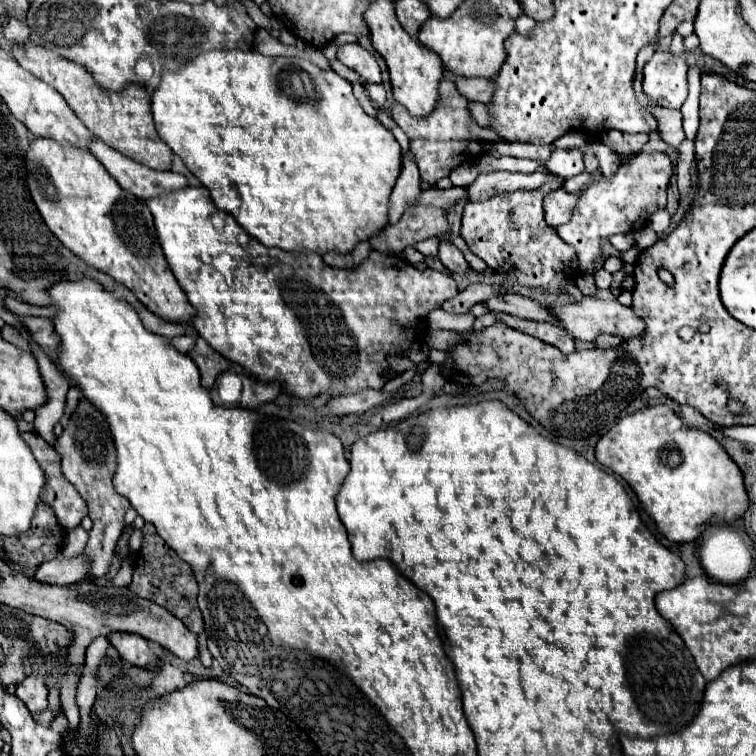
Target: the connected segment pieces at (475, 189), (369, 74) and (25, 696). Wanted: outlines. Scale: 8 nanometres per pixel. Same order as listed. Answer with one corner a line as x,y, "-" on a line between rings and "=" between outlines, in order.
537,169
535,173
509,173
509,171
495,171
479,175
469,185
471,201
483,201
497,197
499,193
505,195
509,191
535,191
547,181
547,169
=
359,43
337,47
337,59
349,69
357,71
369,83
381,83
381,71
375,57
369,51
365,51
=
39,673
29,675
21,683
21,701
29,707
31,713
39,713
39,711
47,709
47,687

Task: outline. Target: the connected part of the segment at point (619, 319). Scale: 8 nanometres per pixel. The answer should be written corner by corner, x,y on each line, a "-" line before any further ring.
585,297
579,303
567,303
567,305
553,305
551,311
557,315
563,329
567,329
575,339
581,341
595,341
597,335
617,335
621,339
635,339
645,333
645,323
641,317
633,313
631,307
621,305
617,299
603,301
599,297

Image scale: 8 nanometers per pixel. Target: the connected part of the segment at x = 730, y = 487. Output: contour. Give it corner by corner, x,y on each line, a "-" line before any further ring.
667,405
645,407
623,417
599,439
595,457
629,483
643,509
655,519
659,533
673,543
691,543
711,517
729,515
731,523
749,507
743,473
737,463
717,439
683,425

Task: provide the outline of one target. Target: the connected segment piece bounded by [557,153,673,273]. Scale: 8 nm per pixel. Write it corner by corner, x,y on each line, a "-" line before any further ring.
639,153
639,155
633,155
627,163
623,163
613,179
609,179
609,181
601,179
601,181
593,183
587,191
583,191
583,195
579,199
579,207
575,209
575,215
571,217
569,223
565,223
563,227
557,227
557,233
565,243
575,247
575,251
579,255
579,267
585,273
593,273
595,257
599,257
599,239
601,237
607,239
613,233
629,233
631,229
645,225
647,215
663,209
663,201
667,201
667,185
669,185
671,175
673,175
671,161
665,153

